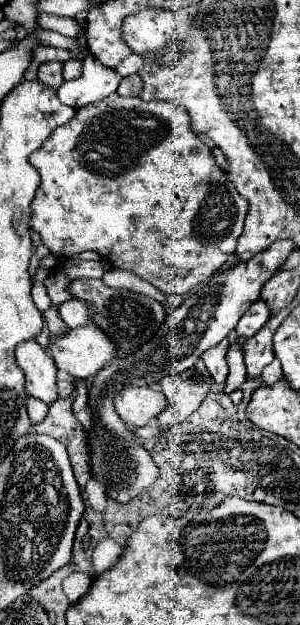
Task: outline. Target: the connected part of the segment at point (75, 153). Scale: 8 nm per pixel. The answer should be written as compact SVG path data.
M113 93L97 103L89 103L85 107L79 107L75 111L75 117L67 123L57 127L51 137L43 143L43 149L37 149L29 163L37 169L41 175L41 185L35 193L35 199L31 203L31 221L29 227L41 235L43 245L55 253L57 257L71 257L81 251L95 251L103 255L115 269L131 271L137 277L149 281L165 295L187 295L193 289L197 289L201 283L205 283L213 273L217 273L235 253L237 239L243 231L243 221L247 213L247 201L237 193L235 185L229 181L227 173L223 173L211 153L211 149L191 131L189 125L189 113L181 109L179 105L173 105L171 101L141 101L139 97L121 97L119 93Z

